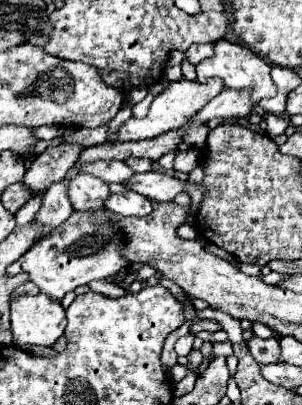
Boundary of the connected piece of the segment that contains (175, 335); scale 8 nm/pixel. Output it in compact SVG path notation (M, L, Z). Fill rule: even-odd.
M185 321L179 329L175 329L175 331L167 337L165 347L163 347L163 355L161 355L161 363L163 363L163 369L165 369L165 371L169 371L169 369L177 363L177 353L173 353L173 345L175 345L175 341L177 341L179 337L189 335L189 327L191 327L191 321Z

